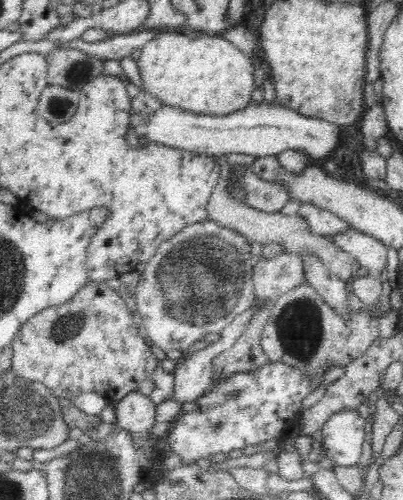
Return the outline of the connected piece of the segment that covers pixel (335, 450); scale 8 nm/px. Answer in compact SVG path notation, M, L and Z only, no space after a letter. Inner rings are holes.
M344 409L344 411L334 413L322 427L322 437L324 439L321 445L326 448L325 457L332 460L336 466L349 467L357 465L362 454L367 420L359 415L358 409Z

